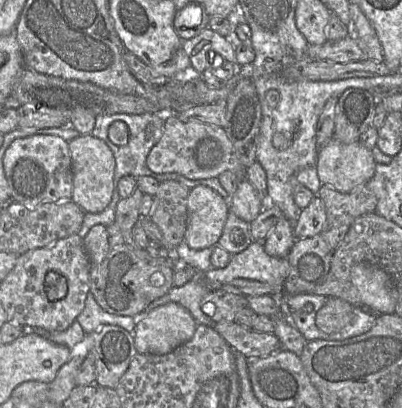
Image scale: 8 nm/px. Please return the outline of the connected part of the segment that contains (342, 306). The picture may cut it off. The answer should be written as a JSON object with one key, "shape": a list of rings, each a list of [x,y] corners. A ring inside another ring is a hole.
{"shape":[[[328,297],[327,302],[316,312],[315,324],[324,333],[335,333],[348,325],[353,318],[354,306],[338,297]]]}

